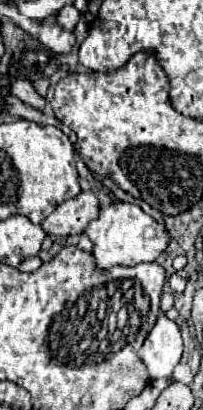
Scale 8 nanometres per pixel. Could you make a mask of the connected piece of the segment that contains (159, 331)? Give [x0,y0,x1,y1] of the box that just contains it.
[139,315,183,379]

